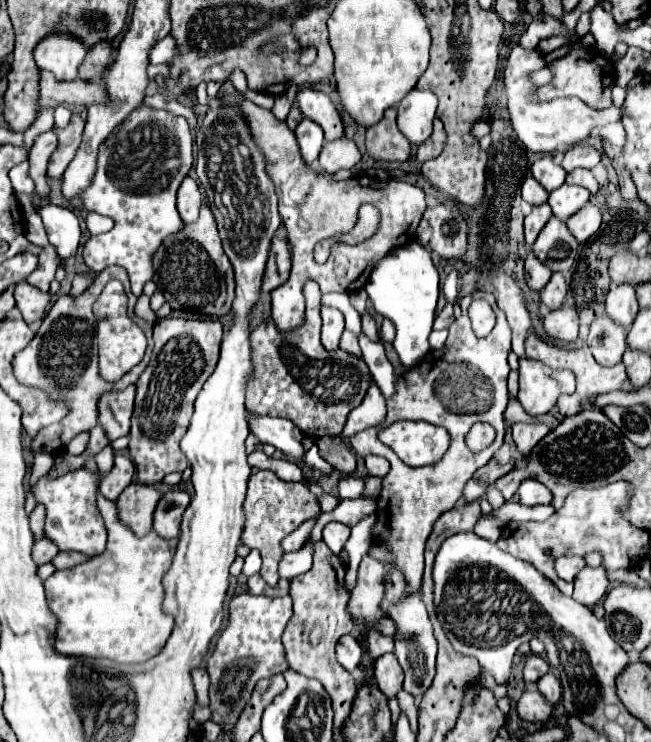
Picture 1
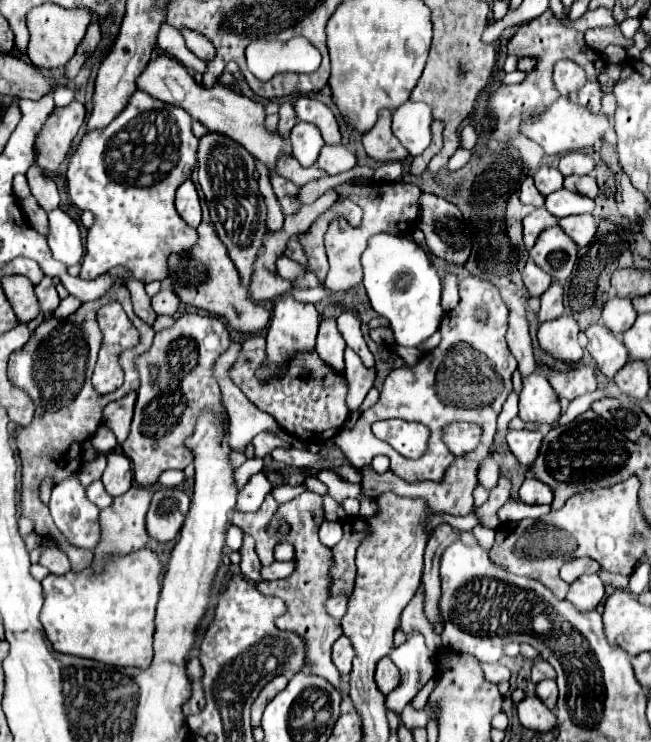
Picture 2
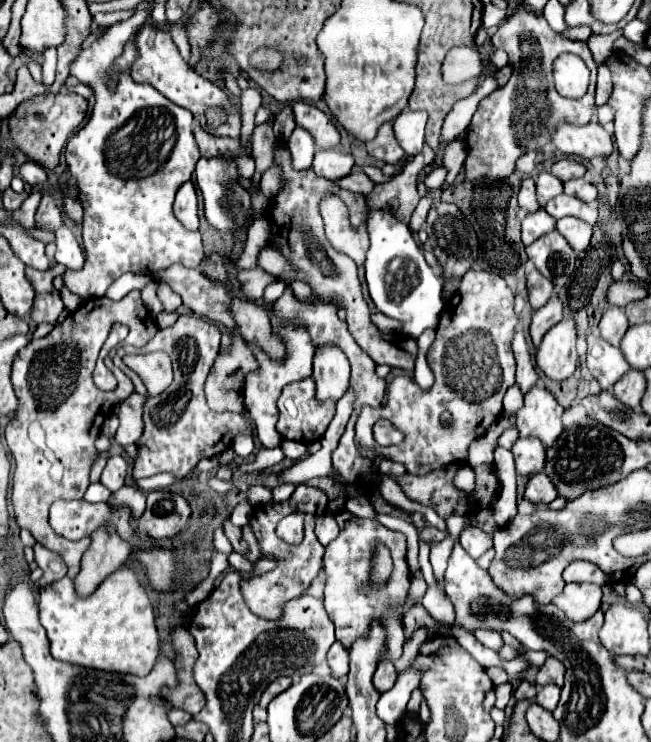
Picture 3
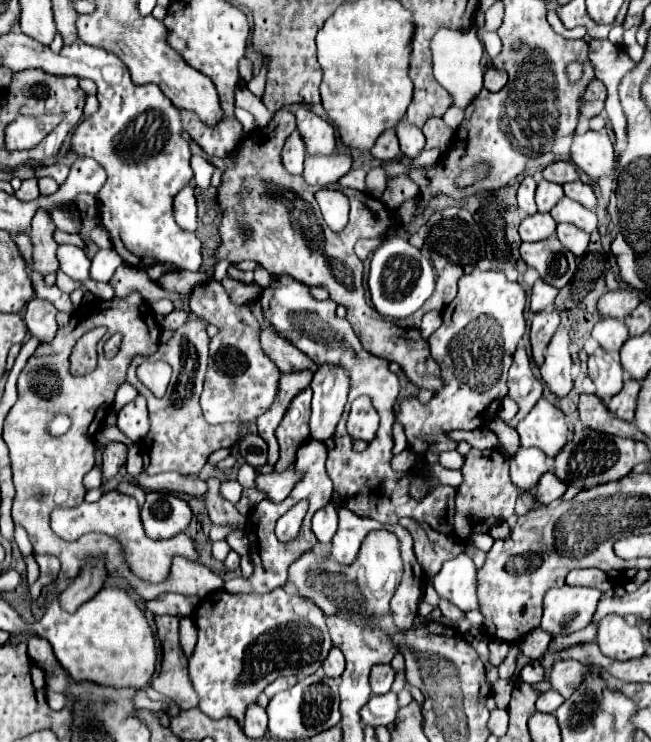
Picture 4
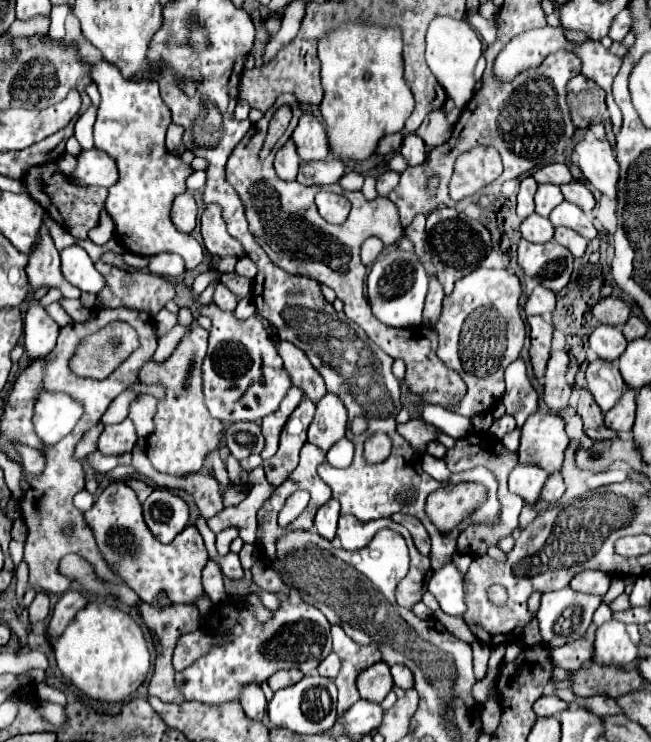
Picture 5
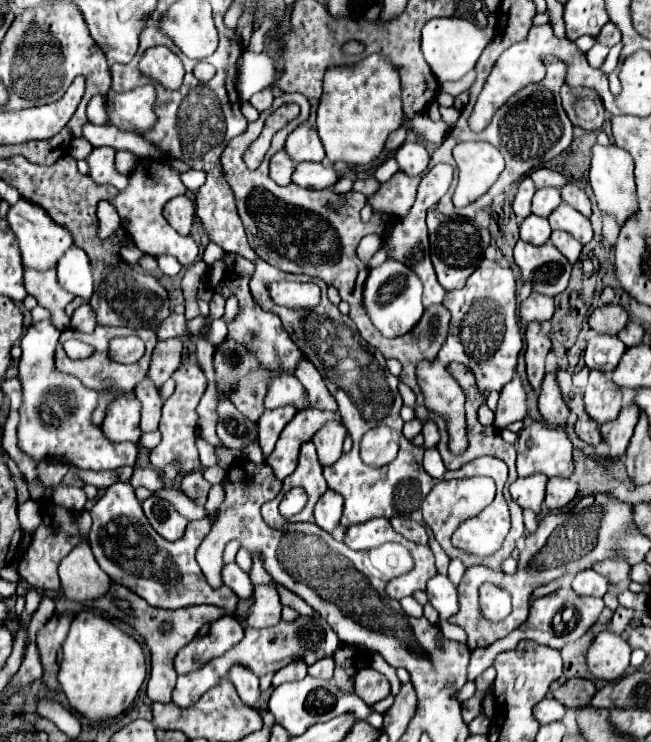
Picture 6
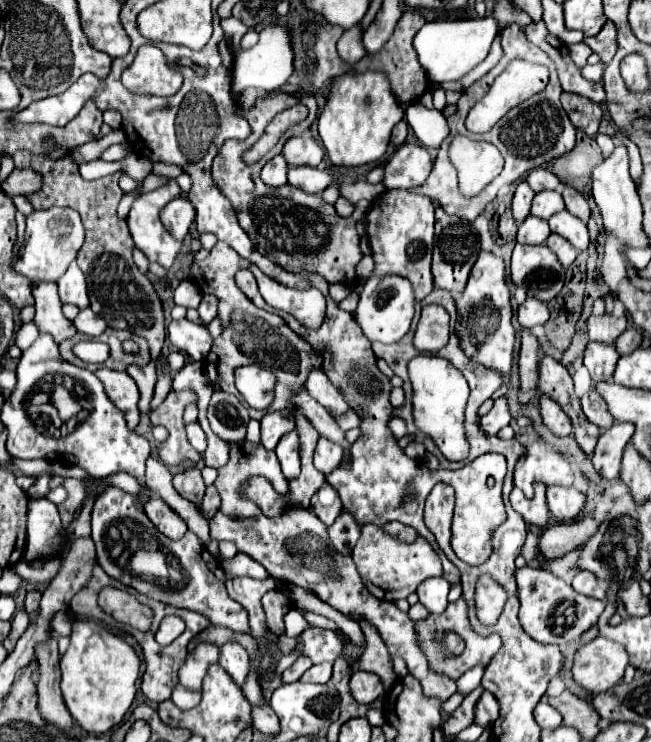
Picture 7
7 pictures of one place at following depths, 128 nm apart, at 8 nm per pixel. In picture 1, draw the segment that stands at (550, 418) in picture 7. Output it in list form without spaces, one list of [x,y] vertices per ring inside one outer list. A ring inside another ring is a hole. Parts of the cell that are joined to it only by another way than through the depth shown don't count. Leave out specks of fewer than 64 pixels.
[[[570,306],[548,312],[544,316],[544,332],[550,338],[574,342],[578,338],[578,312]]]

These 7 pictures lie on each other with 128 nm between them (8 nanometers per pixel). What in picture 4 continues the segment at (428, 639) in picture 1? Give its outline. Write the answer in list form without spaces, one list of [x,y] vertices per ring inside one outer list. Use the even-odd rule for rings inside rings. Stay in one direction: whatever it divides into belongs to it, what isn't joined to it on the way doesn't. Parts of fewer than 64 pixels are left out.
[[[388,692],[384,696],[372,696],[362,708],[360,718],[366,726],[388,726],[394,722],[398,712],[398,696]]]

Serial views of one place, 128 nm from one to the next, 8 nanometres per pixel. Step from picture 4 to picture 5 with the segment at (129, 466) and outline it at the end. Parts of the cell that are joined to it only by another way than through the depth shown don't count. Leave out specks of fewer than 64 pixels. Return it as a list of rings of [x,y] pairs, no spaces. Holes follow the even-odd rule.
[[[94,450],[92,454],[88,454],[88,462],[90,462],[92,470],[96,470],[100,474],[112,470],[114,466],[131,464],[131,461],[131,453],[120,454],[120,456],[104,456],[104,454],[100,454],[100,450]]]

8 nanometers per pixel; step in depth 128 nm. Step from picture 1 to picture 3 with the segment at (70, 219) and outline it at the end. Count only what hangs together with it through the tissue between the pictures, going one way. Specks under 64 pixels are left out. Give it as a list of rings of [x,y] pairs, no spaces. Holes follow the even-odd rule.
[[[62,226],[56,230],[56,262],[70,268],[70,270],[80,270],[84,266],[84,254],[80,244],[76,242],[74,234],[70,232],[68,226]]]

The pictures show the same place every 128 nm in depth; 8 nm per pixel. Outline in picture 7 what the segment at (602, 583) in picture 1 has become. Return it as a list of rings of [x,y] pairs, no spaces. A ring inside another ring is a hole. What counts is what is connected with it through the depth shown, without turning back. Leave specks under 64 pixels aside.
[[[528,566],[518,568],[516,582],[520,598],[520,624],[530,638],[542,644],[566,644],[580,638],[598,622],[606,606],[602,600],[578,594],[570,584],[546,570],[534,570]],[[472,668],[468,670],[464,676],[460,676],[460,680],[456,680],[456,686],[458,686],[458,694],[470,694],[472,690],[476,690],[480,686],[480,680],[482,680],[482,674],[484,674],[484,668]]]

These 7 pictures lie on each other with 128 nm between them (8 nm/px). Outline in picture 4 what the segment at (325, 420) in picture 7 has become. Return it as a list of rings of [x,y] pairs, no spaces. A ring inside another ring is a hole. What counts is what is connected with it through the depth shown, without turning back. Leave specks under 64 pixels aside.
[[[214,278],[200,282],[192,288],[190,310],[208,324],[218,328],[218,334],[210,340],[210,358],[204,378],[204,392],[200,406],[206,422],[252,422],[262,416],[274,402],[278,392],[278,380],[282,372],[268,358],[260,346],[260,322],[248,306],[236,306],[228,302],[228,294]]]

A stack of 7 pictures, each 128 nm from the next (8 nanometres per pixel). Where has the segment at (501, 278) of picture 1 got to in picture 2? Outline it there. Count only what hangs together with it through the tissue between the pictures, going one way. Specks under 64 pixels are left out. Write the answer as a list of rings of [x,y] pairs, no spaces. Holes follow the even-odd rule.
[[[510,316],[508,322],[508,348],[514,354],[514,358],[518,360],[518,372],[522,376],[528,376],[536,370],[536,362],[532,356],[532,344],[530,344],[530,334],[528,334],[528,322],[520,316]]]

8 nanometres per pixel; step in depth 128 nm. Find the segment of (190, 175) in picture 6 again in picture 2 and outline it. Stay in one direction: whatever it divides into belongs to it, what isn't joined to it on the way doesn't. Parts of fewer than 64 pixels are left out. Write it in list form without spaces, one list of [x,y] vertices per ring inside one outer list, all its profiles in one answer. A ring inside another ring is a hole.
[[[208,134],[200,140],[200,148],[198,148],[198,184],[206,196],[206,204],[210,210],[210,218],[212,224],[222,240],[222,244],[228,248],[228,256],[232,258],[234,266],[240,272],[242,284],[248,286],[248,278],[252,276],[252,264],[256,260],[258,250],[262,248],[262,238],[266,234],[266,202],[258,190],[258,182],[254,180],[254,158],[252,154],[248,154],[246,148],[242,148],[240,144],[236,144],[234,140],[228,140],[224,136],[218,134]]]

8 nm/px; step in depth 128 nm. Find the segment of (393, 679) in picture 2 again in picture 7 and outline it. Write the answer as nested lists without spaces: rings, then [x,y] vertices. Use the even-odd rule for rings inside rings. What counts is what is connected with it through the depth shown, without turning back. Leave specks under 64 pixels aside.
[[[362,670],[352,674],[348,686],[350,686],[350,694],[360,704],[370,704],[384,692],[384,686],[382,686],[380,678],[376,674],[362,672]]]

